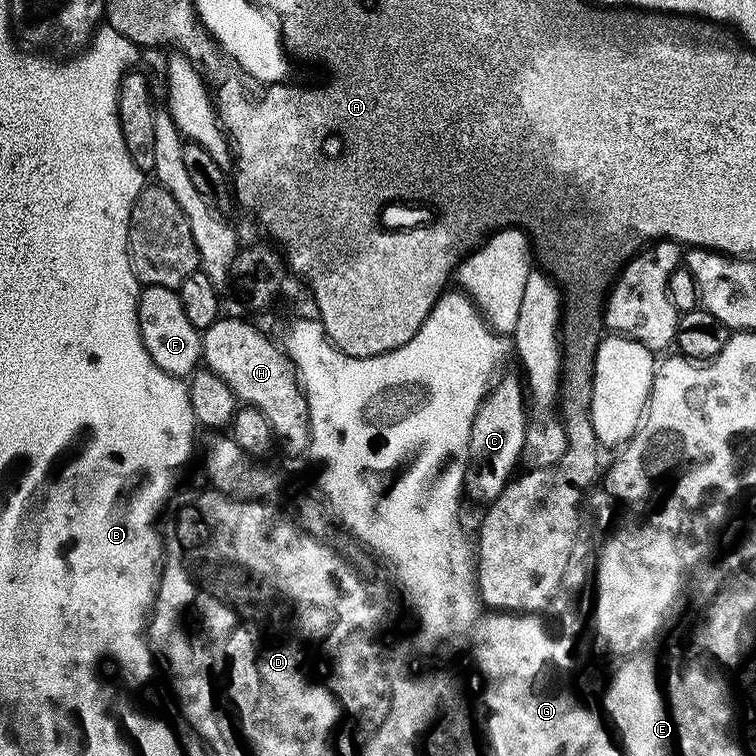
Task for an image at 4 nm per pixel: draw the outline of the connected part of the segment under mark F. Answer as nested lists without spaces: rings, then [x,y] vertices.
[[[147,286],[136,302],[136,321],[140,337],[150,358],[166,374],[181,378],[191,377],[202,360],[202,332],[186,318],[177,289],[166,286]]]

